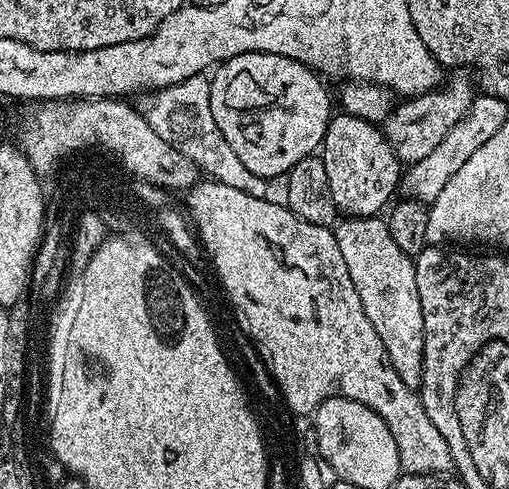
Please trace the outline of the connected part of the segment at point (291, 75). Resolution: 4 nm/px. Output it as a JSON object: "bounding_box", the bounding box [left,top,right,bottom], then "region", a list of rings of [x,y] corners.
{"bounding_box":[210,51,331,181],"region":[[[252,51],[251,53],[243,53],[236,55],[230,59],[226,59],[212,72],[210,85],[210,101],[211,114],[214,118],[215,125],[219,129],[219,133],[227,141],[227,145],[235,151],[235,155],[253,174],[259,174],[266,181],[273,181],[276,175],[284,176],[296,163],[303,161],[303,157],[314,154],[320,148],[323,137],[327,133],[327,125],[331,118],[331,110],[329,111],[329,95],[325,92],[322,76],[314,71],[311,67],[305,67],[299,61],[288,59],[282,55],[272,55],[271,53],[263,53],[262,51]]]}

